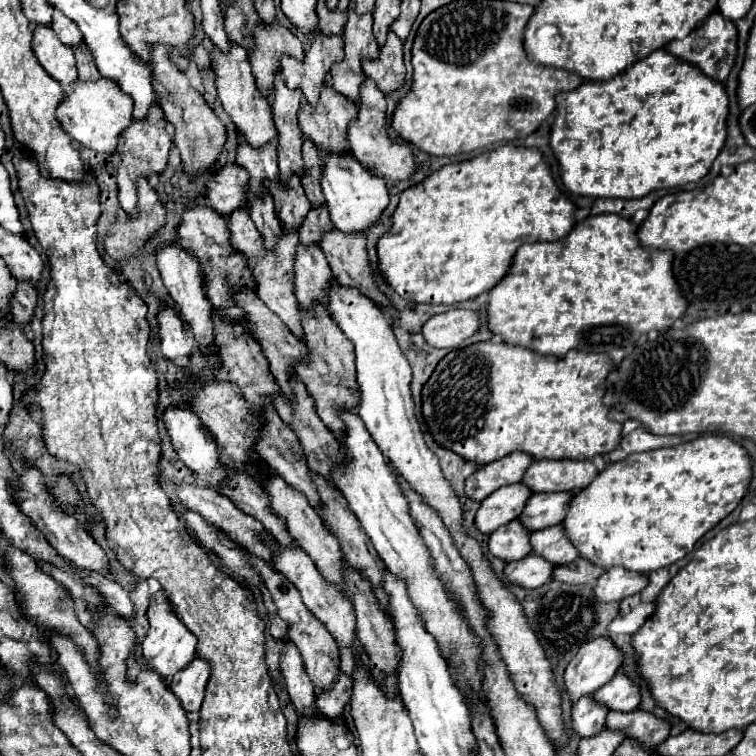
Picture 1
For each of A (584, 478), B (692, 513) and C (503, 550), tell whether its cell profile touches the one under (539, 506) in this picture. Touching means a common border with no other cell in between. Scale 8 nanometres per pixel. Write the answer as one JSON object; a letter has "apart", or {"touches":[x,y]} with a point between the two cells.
{"A":{"touches":[554,491]},"B":{"touches":[568,508]},"C":{"touches":[524,525]}}

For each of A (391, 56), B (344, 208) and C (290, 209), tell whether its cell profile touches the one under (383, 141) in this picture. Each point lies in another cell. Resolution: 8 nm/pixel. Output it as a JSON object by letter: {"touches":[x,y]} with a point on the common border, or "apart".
{"A":{"touches":[376,85]},"B":{"touches":[366,168]},"C":"apart"}

